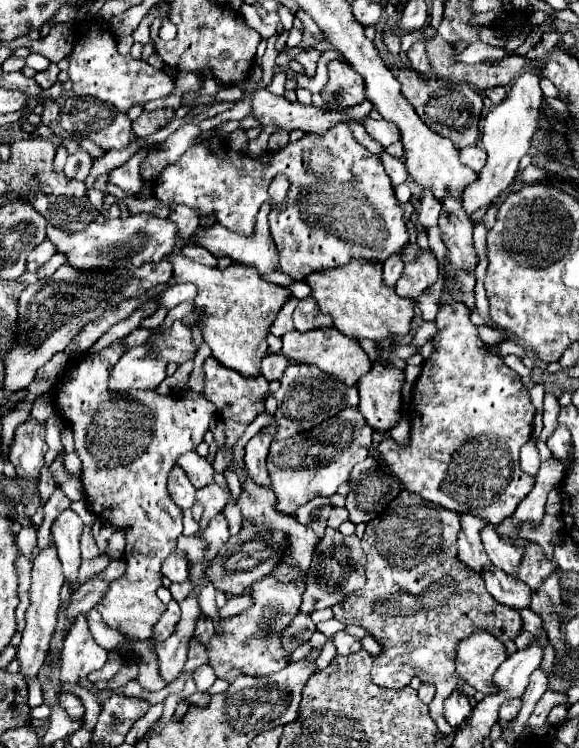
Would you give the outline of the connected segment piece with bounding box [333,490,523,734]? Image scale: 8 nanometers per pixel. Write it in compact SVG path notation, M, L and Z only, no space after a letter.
M401 490L401 494L389 504L387 512L377 516L367 524L365 536L363 536L363 550L367 556L367 584L365 588L353 592L343 602L333 606L335 620L343 624L355 624L365 630L385 648L379 658L373 662L373 682L383 688L403 688L408 686L413 677L421 678L421 682L435 684L437 694L431 708L431 718L439 726L441 732L453 732L443 716L443 702L451 692L461 684L459 674L455 672L455 644L463 640L463 636L469 636L475 632L475 628L483 628L485 632L499 636L499 640L505 644L507 652L515 652L515 638L523 630L523 620L515 608L507 608L505 604L499 604L483 584L483 578L475 572L467 572L463 564L457 560L457 532L459 532L459 514L447 512L447 508L439 508L431 502L425 502L417 494L411 494L407 490Z

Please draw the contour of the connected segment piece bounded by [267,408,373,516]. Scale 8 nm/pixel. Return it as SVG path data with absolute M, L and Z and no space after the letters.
M345 408L331 420L299 432L287 440L273 440L267 456L267 468L277 496L277 508L289 516L315 496L331 496L349 478L351 468L369 456L373 430L355 408Z

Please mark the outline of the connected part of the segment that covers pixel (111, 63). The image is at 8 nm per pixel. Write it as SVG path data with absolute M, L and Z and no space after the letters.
M89 21L83 24L84 33L77 33L75 46L69 52L69 80L73 82L75 96L93 96L101 102L113 104L117 110L127 112L135 104L145 104L153 98L167 96L175 82L163 72L142 60L131 56L121 56L117 48L117 38L104 24Z

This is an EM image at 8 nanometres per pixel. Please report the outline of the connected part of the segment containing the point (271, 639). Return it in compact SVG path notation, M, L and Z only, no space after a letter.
M265 576L263 580L255 582L253 588L253 606L237 616L221 620L221 634L211 638L211 668L215 670L217 678L223 678L227 682L233 682L241 674L249 676L267 676L273 672L283 670L291 654L283 652L281 646L281 634L287 624L299 614L301 606L301 596L305 592L305 582L303 580L293 580L293 582L281 582L273 576Z

